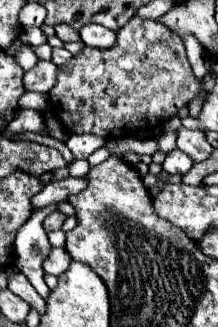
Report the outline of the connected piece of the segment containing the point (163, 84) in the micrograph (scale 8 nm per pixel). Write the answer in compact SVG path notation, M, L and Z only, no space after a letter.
M133 16L117 32L117 44L113 48L89 48L85 46L79 54L67 60L57 74L55 88L49 90L51 112L59 118L69 132L83 134L91 132L107 140L115 138L143 138L141 132L151 132L163 122L173 118L181 106L187 106L199 94L199 80L193 76L185 46L175 32L157 20L141 20Z

